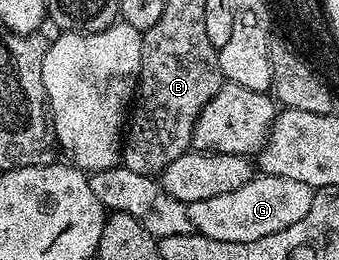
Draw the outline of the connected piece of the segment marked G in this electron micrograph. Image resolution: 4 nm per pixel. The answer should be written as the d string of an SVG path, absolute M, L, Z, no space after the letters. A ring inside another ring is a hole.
M257 173L240 189L188 204L191 225L197 234L215 237L215 241L259 241L259 237L271 237L271 233L279 233L279 229L287 229L287 225L300 221L311 210L314 190L292 177Z

